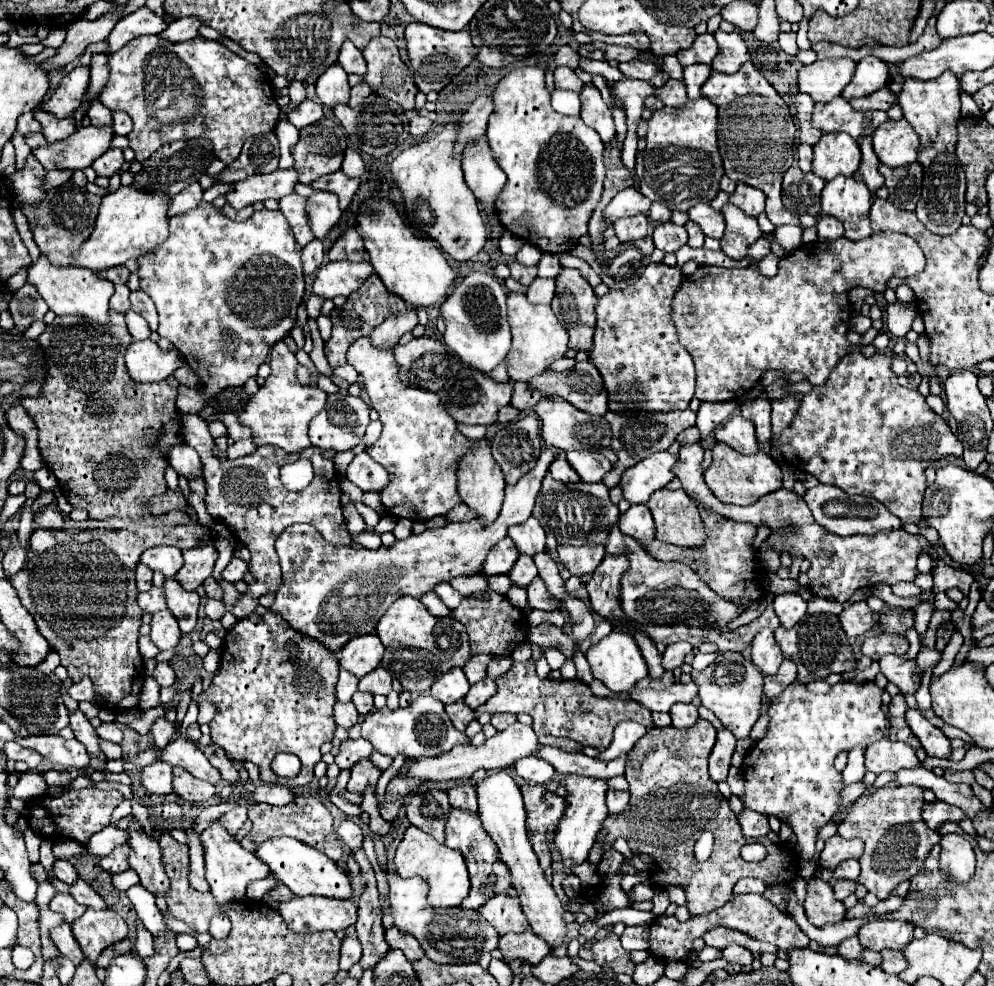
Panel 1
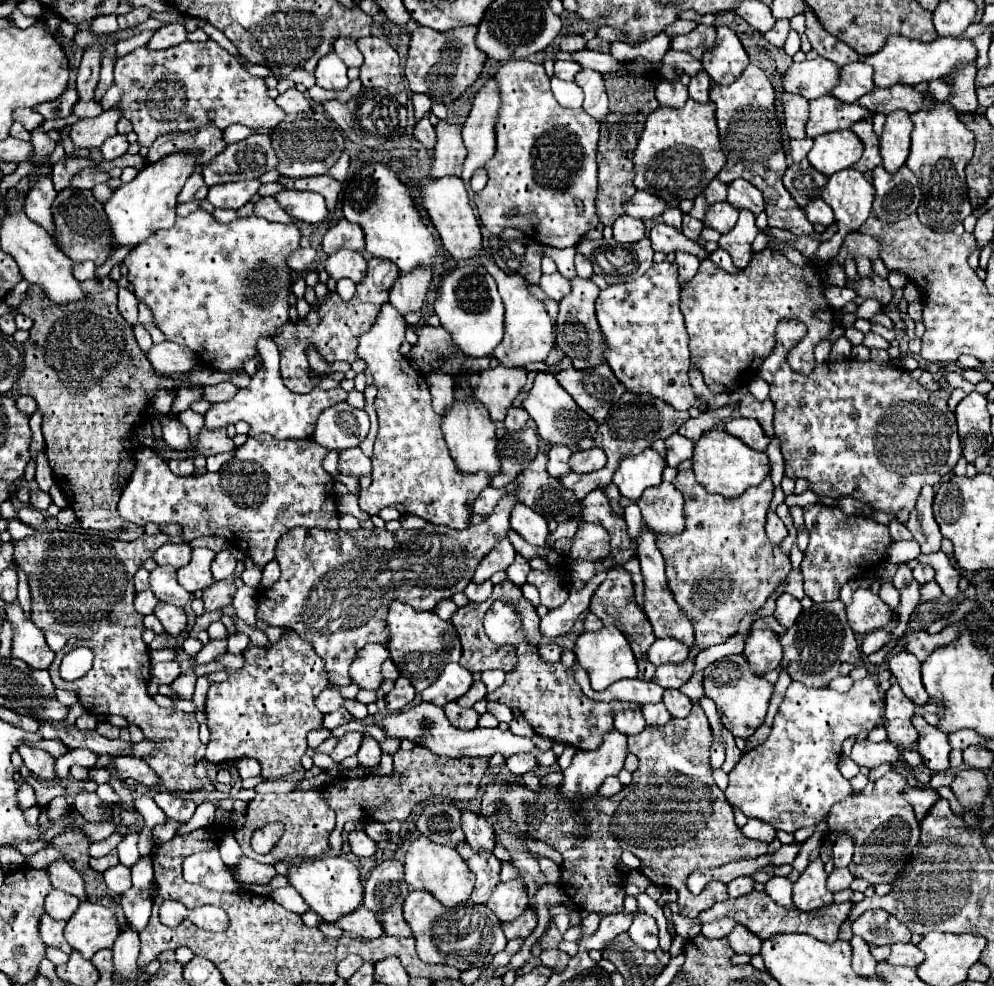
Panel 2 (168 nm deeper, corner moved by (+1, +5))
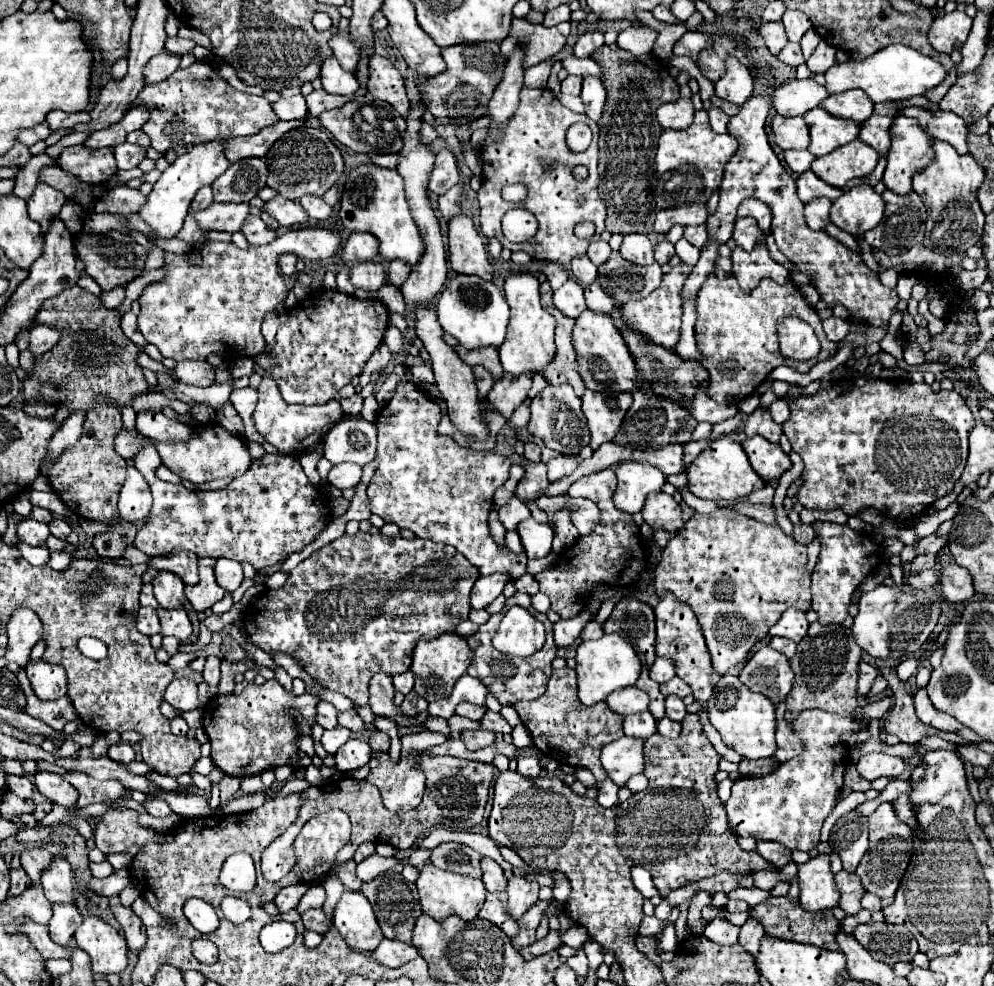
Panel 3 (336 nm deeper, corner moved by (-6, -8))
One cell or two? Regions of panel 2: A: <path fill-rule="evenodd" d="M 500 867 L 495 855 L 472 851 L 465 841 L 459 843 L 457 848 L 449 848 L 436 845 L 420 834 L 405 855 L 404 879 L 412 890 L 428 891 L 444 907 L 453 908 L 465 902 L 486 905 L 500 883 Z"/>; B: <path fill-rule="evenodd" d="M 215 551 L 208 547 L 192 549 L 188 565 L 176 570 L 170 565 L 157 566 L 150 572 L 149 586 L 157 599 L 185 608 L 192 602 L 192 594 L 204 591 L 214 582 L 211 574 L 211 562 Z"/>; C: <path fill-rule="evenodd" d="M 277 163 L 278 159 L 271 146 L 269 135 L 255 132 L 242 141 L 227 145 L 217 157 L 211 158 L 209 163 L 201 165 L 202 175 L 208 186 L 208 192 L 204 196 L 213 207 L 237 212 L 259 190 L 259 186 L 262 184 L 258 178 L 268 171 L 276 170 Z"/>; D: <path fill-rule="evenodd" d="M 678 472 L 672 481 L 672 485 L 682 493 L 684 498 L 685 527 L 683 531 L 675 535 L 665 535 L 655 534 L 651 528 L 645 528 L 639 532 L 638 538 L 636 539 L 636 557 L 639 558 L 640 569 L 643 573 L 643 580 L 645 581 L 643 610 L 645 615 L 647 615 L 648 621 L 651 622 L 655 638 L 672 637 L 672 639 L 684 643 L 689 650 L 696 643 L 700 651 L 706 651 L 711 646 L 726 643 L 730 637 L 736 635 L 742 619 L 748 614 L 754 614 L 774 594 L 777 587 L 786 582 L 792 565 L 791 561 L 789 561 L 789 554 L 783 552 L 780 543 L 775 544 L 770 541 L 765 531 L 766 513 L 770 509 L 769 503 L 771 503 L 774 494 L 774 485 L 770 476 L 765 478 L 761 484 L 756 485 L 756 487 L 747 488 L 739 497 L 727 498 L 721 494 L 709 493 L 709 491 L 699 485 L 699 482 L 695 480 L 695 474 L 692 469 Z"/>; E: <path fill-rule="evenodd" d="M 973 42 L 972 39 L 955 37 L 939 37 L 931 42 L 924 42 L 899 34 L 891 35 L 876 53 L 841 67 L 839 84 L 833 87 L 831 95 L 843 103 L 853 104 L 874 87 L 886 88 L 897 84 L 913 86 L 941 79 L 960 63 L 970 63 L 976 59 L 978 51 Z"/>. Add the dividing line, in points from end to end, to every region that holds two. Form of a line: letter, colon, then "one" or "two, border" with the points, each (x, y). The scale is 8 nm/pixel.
A: two, border (456, 848), (456, 852), (475, 876), (468, 901)
B: two, border (177, 570), (177, 581), (191, 594)
C: two, border (257, 179), (249, 178), (212, 184), (208, 187)
D: two, border (655, 534), (654, 542), (662, 556), (668, 588), (674, 600), (690, 621), (695, 642)
E: two, border (862, 57), (872, 70), (872, 82), (875, 86)

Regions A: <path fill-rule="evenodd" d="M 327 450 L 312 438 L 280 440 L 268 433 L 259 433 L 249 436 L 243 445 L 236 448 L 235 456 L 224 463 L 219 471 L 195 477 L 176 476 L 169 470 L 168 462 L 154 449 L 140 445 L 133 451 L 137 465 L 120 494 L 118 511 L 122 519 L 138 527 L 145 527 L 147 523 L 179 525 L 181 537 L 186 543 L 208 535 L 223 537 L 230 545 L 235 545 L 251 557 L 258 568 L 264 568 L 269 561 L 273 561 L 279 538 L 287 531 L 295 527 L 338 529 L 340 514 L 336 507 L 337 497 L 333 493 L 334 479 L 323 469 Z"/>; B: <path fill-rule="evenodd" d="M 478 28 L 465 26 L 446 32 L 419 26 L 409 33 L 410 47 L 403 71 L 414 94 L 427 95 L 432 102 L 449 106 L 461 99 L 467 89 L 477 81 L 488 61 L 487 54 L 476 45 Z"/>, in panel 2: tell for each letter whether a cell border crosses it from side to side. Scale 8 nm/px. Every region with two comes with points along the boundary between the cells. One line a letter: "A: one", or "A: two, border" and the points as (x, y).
A: one
B: one

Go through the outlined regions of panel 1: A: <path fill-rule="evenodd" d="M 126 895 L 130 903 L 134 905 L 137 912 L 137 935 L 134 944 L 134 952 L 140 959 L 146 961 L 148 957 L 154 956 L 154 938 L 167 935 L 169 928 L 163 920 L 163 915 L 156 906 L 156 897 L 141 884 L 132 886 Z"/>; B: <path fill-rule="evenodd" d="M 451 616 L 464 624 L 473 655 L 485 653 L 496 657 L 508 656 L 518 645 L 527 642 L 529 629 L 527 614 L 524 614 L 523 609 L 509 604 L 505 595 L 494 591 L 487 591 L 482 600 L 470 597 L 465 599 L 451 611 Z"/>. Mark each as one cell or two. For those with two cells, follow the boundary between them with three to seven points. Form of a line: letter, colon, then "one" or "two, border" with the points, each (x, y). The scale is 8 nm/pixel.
A: two, border (137, 919), (145, 928), (154, 937)
B: one

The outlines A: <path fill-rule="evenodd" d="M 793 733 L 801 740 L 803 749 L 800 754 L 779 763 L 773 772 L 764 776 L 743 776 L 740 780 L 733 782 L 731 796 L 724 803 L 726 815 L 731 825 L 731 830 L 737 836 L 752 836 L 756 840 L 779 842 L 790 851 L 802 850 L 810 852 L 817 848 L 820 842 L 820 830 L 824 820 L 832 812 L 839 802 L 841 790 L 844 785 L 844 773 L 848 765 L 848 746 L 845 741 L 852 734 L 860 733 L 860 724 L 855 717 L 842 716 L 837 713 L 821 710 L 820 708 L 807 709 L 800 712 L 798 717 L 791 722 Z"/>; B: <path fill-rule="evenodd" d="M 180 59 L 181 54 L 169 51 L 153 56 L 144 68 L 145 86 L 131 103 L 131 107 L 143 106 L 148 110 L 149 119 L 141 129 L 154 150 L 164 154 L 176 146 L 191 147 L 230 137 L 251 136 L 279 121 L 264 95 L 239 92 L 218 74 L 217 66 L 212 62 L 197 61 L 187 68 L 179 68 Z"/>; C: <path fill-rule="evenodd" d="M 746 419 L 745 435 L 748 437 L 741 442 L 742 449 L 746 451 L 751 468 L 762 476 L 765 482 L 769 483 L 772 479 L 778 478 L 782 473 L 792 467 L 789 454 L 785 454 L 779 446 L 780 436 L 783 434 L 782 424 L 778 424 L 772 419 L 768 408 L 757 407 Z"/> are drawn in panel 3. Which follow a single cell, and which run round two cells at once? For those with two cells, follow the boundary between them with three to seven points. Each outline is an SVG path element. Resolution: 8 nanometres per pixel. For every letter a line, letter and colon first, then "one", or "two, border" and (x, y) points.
A: one
B: two, border (178, 66), (164, 79), (145, 84)
C: two, border (748, 438), (754, 435), (762, 435), (773, 443), (778, 444)

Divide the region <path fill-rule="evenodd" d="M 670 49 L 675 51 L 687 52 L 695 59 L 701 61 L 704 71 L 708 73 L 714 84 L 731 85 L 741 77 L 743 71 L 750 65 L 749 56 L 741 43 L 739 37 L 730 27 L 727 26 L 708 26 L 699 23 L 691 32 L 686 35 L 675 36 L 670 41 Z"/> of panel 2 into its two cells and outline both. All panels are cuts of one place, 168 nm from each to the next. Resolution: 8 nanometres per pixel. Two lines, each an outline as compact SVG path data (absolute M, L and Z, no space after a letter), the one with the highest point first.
M699 23L686 35L675 36L670 41L670 49L687 52L701 60L703 54L713 46L716 40L716 27Z
M730 27L716 28L716 40L701 58L702 67L714 84L731 85L750 65L739 37Z

